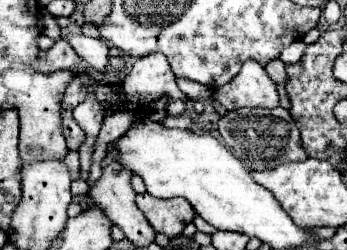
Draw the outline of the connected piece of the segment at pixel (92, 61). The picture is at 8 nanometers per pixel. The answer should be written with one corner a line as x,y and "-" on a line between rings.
68,34
66,36
68,42
72,44
74,52
86,62
86,66
90,66
92,70
104,74
106,66
108,66
108,46
104,40
96,40
96,38
88,38
84,34

